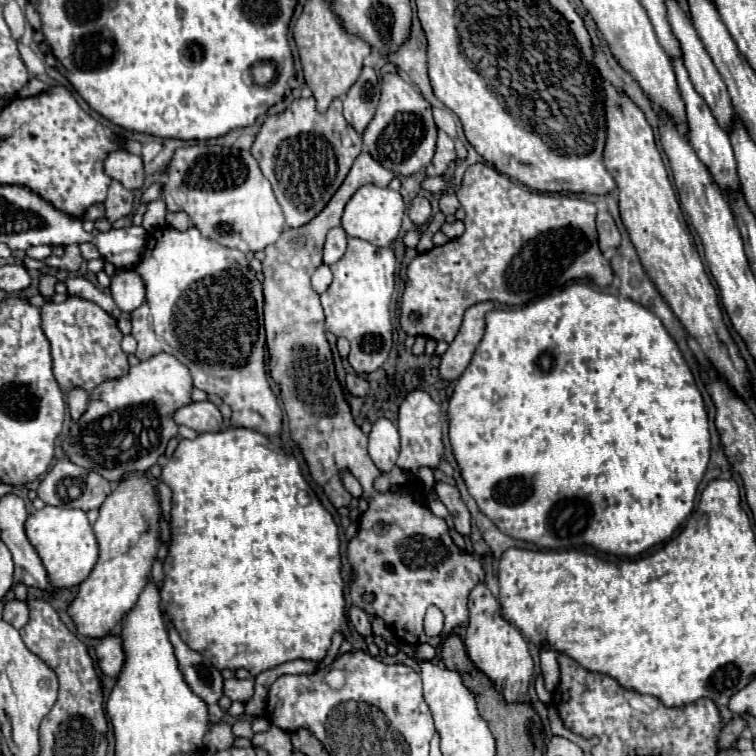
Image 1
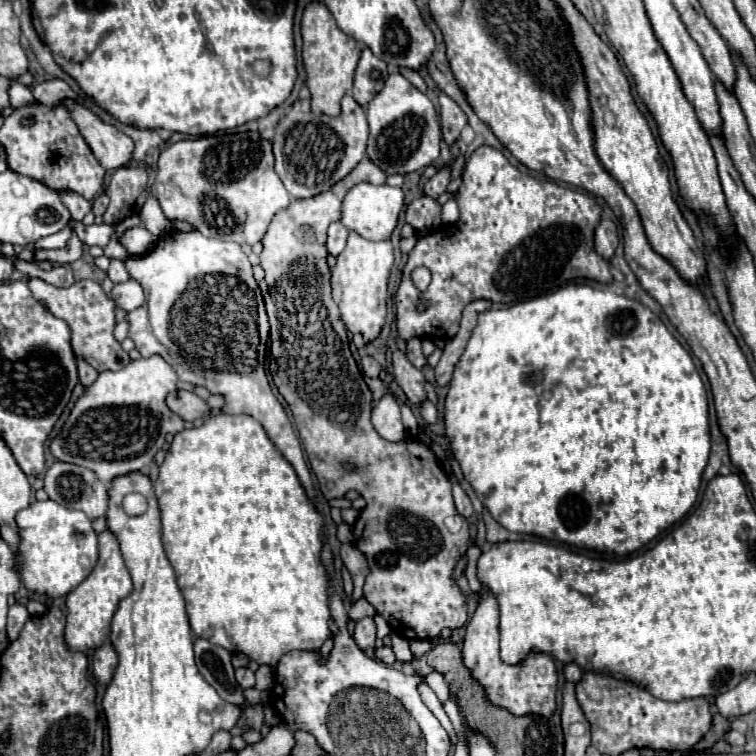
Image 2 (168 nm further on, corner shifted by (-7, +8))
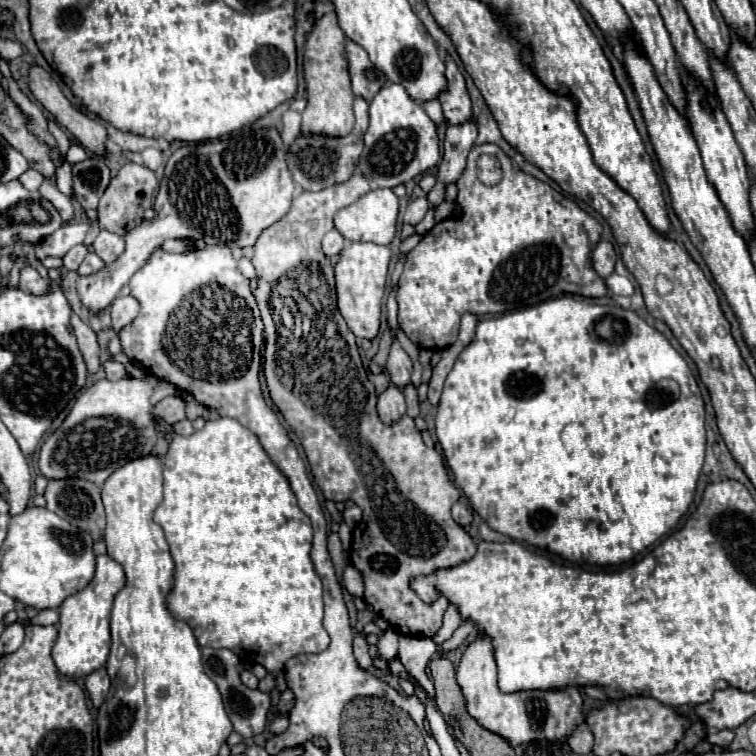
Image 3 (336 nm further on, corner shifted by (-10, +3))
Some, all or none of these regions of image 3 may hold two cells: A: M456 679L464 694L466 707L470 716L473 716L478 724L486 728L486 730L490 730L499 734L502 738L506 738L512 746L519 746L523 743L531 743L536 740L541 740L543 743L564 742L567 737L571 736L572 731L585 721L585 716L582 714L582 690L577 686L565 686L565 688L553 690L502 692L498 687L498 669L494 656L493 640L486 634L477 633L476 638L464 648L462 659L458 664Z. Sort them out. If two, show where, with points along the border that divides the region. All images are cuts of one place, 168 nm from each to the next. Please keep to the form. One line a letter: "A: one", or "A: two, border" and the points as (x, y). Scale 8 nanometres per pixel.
A: one

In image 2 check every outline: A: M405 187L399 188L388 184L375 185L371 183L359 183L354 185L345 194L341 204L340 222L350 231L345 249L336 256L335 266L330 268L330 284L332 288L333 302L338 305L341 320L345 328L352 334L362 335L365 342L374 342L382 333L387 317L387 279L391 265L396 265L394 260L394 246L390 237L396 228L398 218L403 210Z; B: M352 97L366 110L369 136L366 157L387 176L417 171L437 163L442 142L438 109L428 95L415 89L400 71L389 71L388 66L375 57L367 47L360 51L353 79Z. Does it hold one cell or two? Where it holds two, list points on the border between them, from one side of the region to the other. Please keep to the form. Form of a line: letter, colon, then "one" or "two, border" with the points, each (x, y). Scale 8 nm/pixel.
A: two, border (350, 231), (353, 230), (371, 240), (389, 240)
B: two, border (390, 72), (382, 87), (365, 108)

